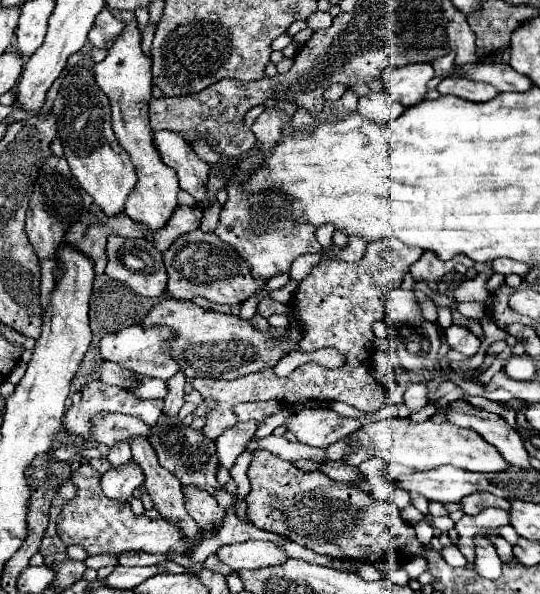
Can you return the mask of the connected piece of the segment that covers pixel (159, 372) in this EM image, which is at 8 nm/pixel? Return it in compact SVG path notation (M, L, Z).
M131 325L127 329L117 331L117 333L107 333L99 341L99 355L101 355L101 359L115 361L115 363L139 373L139 375L168 380L179 371L177 363L167 353L167 341L171 337L173 337L171 329L163 329L163 327L143 329L141 325Z

